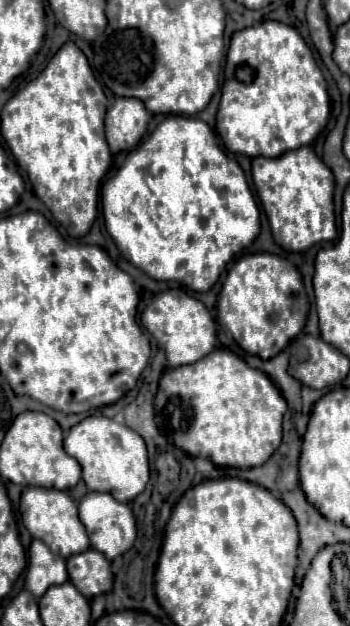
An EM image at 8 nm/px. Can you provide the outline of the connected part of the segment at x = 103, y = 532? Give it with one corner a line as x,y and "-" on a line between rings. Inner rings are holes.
86,493
80,501
80,521
88,531
90,547
104,553
108,559
122,555
136,539
136,521
132,509
126,503
116,501
110,493

